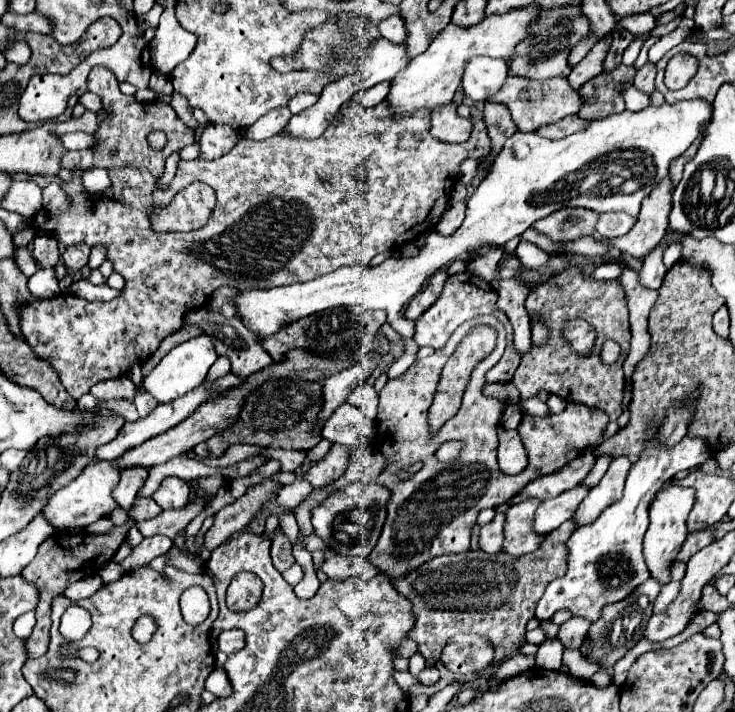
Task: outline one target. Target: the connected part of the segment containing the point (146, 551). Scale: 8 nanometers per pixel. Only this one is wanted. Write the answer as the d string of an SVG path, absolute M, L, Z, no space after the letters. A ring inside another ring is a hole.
M152 535L152 537L146 537L140 545L136 545L130 553L130 557L126 561L122 561L122 567L128 571L140 567L140 565L146 565L150 563L154 557L158 555L164 555L168 553L168 549L172 547L172 539L168 539L166 535Z

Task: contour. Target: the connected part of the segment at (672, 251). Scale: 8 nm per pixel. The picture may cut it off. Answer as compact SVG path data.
M674 241L674 243L670 243L668 249L664 251L664 265L670 269L670 265L676 263L676 261L680 261L680 259L682 259L682 245L680 245L678 241Z

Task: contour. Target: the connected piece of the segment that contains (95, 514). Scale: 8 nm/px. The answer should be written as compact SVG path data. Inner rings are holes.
M94 461L84 471L70 481L66 487L58 489L52 497L50 503L44 507L44 515L54 527L64 527L64 529L86 529L90 523L108 517L116 507L116 499L112 497L114 487L120 481L120 469L114 463L108 461Z

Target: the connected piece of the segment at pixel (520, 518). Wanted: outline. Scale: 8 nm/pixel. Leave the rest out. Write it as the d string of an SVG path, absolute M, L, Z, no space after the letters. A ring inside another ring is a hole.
M526 499L512 505L506 511L506 527L504 527L504 551L520 557L536 551L546 535L538 535L534 531L534 513L542 501Z

